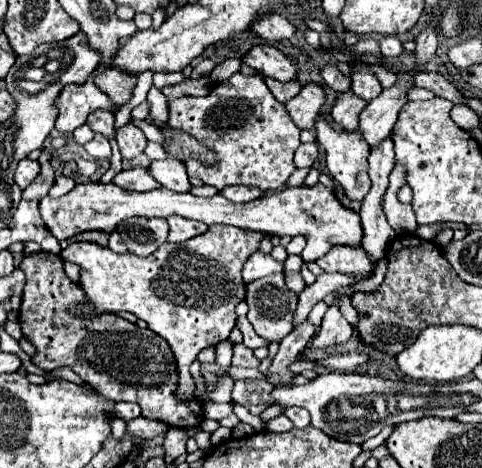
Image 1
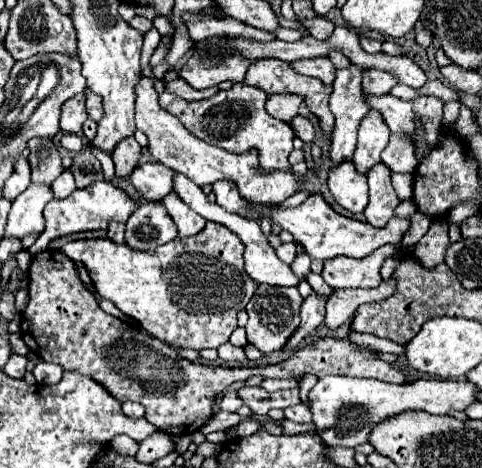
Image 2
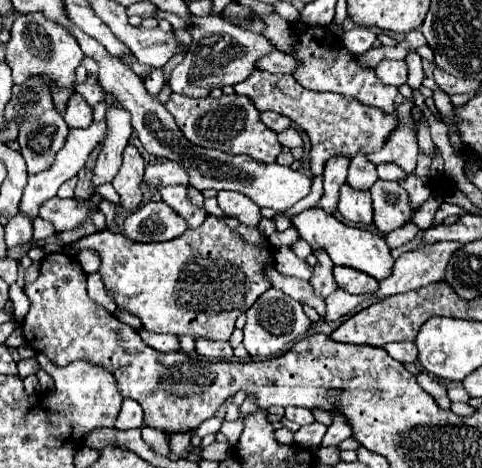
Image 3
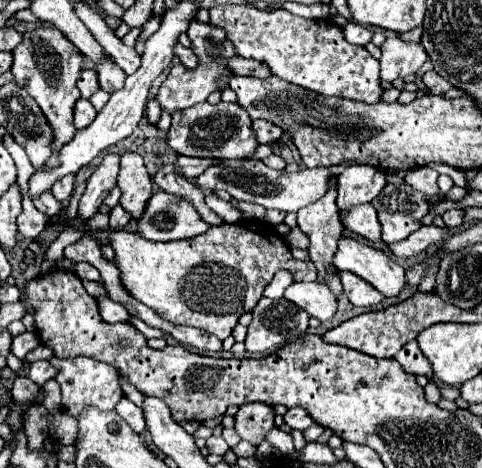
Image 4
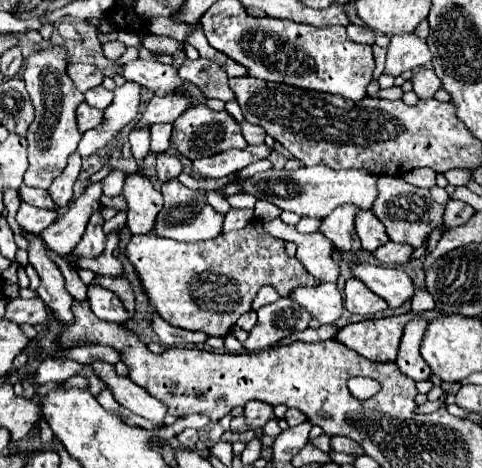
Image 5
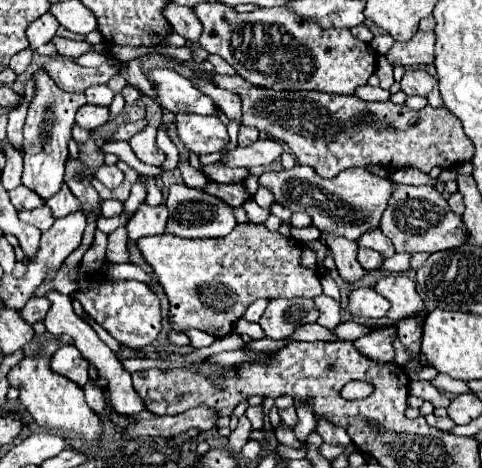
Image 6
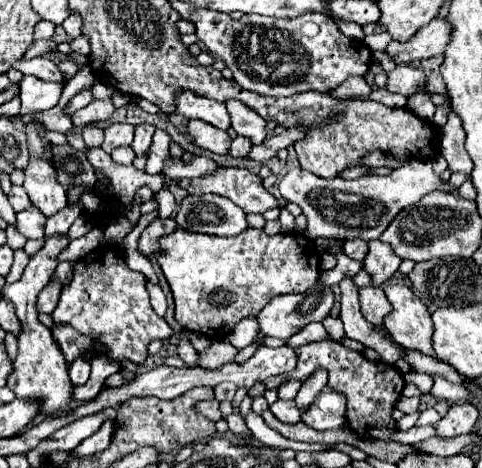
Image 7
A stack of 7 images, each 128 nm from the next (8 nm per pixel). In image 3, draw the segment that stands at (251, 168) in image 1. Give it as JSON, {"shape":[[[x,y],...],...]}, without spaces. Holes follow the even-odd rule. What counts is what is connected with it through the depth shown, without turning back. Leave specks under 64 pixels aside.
{"shape":[[[170,94],[164,106],[174,116],[178,128],[192,144],[224,150],[228,154],[248,154],[260,162],[276,162],[276,156],[282,152],[278,134],[272,132],[270,128],[264,128],[264,122],[260,120],[260,112],[256,112],[248,96],[222,94],[220,98],[206,96],[200,100],[192,100],[180,94]],[[220,190],[216,198],[218,198],[218,206],[224,214],[228,214],[232,218],[238,218],[240,222],[244,222],[248,226],[258,226],[258,222],[262,220],[260,208],[256,204],[252,204],[252,200],[248,200],[240,192]]]}

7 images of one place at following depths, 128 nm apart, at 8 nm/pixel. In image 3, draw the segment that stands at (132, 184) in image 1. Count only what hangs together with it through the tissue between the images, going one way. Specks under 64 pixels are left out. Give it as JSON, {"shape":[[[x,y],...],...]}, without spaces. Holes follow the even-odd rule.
{"shape":[[[160,162],[154,166],[146,166],[144,172],[144,184],[158,190],[162,186],[176,186],[176,184],[188,184],[188,174],[176,164],[176,162]]]}

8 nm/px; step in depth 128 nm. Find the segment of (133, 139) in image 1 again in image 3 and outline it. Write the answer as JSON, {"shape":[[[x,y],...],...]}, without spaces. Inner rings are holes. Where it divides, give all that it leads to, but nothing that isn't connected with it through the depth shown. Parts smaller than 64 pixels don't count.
{"shape":[[[128,144],[122,154],[120,172],[112,180],[112,186],[120,194],[120,204],[126,210],[136,210],[142,202],[140,184],[142,184],[144,168],[146,168],[146,164],[144,164],[138,148],[134,144]]]}

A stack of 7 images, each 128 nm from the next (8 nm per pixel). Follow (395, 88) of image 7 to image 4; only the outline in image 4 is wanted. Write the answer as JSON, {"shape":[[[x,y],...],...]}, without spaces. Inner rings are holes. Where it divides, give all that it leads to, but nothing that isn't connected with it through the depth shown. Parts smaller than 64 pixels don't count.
{"shape":[[[434,70],[426,72],[426,74],[422,76],[422,82],[430,88],[432,94],[446,94],[446,92],[452,88],[452,84],[448,84],[448,80],[444,80],[444,78],[442,78],[440,74],[436,74]]]}

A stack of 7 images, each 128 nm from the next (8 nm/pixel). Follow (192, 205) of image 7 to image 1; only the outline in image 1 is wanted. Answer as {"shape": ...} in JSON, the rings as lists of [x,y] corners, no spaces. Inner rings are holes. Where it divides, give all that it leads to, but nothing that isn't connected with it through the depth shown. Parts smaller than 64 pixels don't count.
{"shape":[[[138,218],[138,228],[120,230],[116,232],[122,236],[122,242],[128,250],[136,256],[150,256],[158,250],[168,236],[168,224],[164,218]]]}

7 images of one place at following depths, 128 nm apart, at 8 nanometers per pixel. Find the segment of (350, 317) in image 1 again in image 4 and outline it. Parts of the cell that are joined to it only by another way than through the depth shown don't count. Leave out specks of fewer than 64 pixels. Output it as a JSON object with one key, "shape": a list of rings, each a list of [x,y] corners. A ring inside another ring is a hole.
{"shape":[[[408,342],[406,346],[402,346],[402,348],[396,352],[394,360],[398,360],[398,364],[400,364],[406,372],[410,372],[410,374],[426,374],[426,376],[432,380],[432,368],[430,368],[428,360],[424,360],[424,354],[420,352],[418,344]]]}

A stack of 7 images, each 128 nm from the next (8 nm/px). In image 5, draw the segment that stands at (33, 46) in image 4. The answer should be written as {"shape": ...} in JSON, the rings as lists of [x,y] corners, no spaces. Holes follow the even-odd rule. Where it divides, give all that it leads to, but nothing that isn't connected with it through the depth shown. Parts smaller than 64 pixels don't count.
{"shape":[[[50,44],[44,50],[36,50],[26,58],[24,64],[24,82],[30,94],[30,100],[36,108],[36,120],[28,130],[28,170],[24,174],[24,184],[34,188],[48,188],[52,180],[66,168],[68,156],[76,150],[80,142],[80,132],[76,126],[76,108],[84,102],[84,94],[72,84],[66,66],[68,66],[66,46]]]}

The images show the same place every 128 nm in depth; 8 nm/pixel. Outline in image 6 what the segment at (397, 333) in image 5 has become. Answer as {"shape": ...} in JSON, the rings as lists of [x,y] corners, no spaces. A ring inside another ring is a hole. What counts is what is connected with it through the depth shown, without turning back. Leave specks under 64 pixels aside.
{"shape":[[[382,326],[372,328],[368,334],[360,336],[352,344],[370,360],[374,362],[394,362],[394,340],[396,340],[396,328]]]}

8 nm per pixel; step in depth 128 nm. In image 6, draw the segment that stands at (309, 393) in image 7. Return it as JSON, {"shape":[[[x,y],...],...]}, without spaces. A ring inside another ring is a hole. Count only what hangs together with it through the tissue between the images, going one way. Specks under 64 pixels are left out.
{"shape":[[[296,404],[296,410],[298,410],[298,424],[294,426],[294,436],[296,440],[304,442],[306,436],[316,428],[316,418],[312,414],[310,404]]]}

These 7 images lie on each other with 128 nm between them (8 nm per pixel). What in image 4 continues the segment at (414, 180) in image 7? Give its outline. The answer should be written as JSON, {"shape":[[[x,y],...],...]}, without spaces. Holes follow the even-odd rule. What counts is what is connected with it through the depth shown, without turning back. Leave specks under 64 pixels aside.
{"shape":[[[216,160],[216,166],[200,174],[194,184],[206,190],[226,190],[234,200],[254,202],[264,208],[276,208],[282,212],[298,212],[300,208],[316,202],[326,194],[330,178],[332,176],[326,168],[286,172],[272,170],[262,160]]]}

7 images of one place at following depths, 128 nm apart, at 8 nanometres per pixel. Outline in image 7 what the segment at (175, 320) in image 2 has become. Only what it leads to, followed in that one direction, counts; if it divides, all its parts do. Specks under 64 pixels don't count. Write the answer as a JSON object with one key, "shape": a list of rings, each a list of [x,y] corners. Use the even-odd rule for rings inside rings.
{"shape":[[[178,228],[172,234],[160,238],[160,252],[156,254],[156,260],[174,296],[176,322],[186,330],[206,334],[210,340],[224,340],[236,322],[246,316],[256,316],[274,296],[308,292],[316,286],[320,276],[320,252],[314,240],[296,232],[270,236],[258,228],[246,228],[242,234],[232,238],[192,234]]]}

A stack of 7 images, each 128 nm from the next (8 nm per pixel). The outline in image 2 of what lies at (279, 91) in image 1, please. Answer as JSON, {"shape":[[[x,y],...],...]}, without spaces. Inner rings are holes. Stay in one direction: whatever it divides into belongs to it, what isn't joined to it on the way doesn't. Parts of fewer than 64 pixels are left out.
{"shape":[[[288,92],[286,94],[272,94],[272,96],[268,96],[266,110],[274,118],[284,120],[284,122],[290,122],[298,114],[300,104],[302,104],[302,100],[296,94],[288,94]]]}

